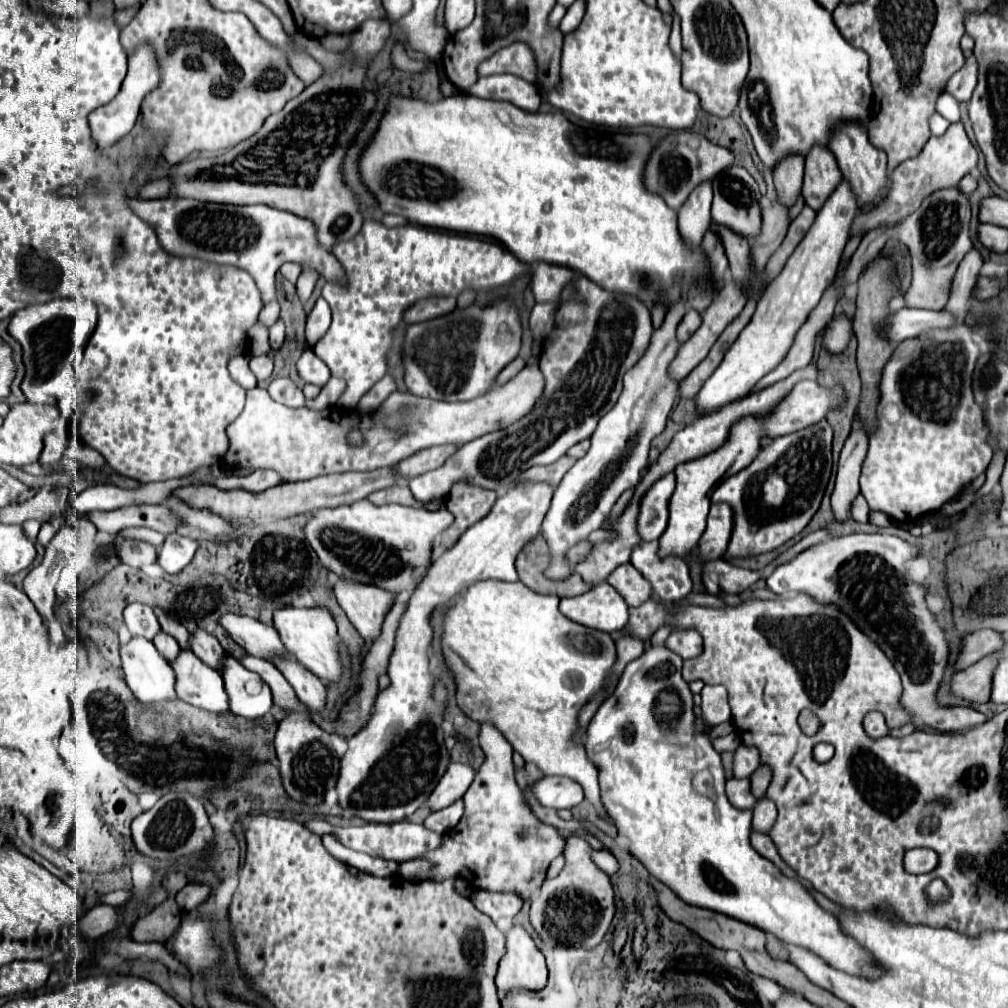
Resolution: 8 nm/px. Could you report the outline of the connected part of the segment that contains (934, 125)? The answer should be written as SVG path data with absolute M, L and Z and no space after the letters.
M935 114L933 118L931 118L931 134L933 136L941 136L941 134L945 134L945 130L949 128L949 120L945 120L941 114Z

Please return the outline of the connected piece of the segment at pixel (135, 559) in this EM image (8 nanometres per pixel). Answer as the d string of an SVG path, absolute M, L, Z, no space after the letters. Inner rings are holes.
M123 538L123 542L115 544L115 552L123 564L133 568L141 568L143 564L153 564L157 560L157 550L153 544L133 538Z

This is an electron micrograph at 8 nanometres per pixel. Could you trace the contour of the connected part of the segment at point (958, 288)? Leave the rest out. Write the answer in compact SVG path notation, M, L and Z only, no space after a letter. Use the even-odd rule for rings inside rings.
M971 250L957 268L949 302L943 308L949 314L955 314L955 318L963 318L963 314L967 314L967 310L969 310L971 290L975 288L975 278L979 276L981 264L983 264L981 254L977 250Z

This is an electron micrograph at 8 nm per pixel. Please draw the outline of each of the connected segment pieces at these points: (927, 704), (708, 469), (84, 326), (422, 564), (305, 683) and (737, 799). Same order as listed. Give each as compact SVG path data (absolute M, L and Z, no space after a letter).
M849 534L815 544L799 552L791 562L781 564L767 578L775 594L783 590L805 592L817 602L839 604L893 662L903 680L901 704L929 728L941 732L961 732L983 724L987 718L969 706L943 706L937 700L939 682L943 680L949 660L949 640L945 630L927 608L927 588L907 578L907 562L919 556L919 548L887 534Z
M811 380L797 382L791 388L791 394L787 394L787 398L783 398L783 402L779 402L779 406L771 410L771 414L767 414L769 418L743 418L743 422L737 422L735 426L731 426L731 438L717 452L679 464L675 468L677 488L669 502L669 524L663 536L659 538L659 558L669 558L669 556L685 558L687 550L691 550L691 546L697 546L705 530L705 520L709 514L713 490L717 488L719 482L747 468L755 460L755 456L761 450L763 438L777 438L777 436L803 430L809 424L815 424L821 418L825 418L827 412L843 404L843 400L845 400L845 394L839 386L833 390L827 390Z
M57 298L45 304L33 304L13 314L7 332L23 348L25 376L21 390L31 404L55 406L63 388L73 378L73 362L83 354L95 330L95 304L85 298Z
M359 500L351 506L317 510L303 530L323 566L335 576L375 584L389 592L413 592L415 580L421 578L431 564L433 538L451 522L453 516L445 508L429 512L423 506L375 506L369 500Z
M287 656L271 664L287 678L287 682L291 682L293 690L297 692L303 704L307 704L313 712L321 712L325 708L325 696L327 696L325 684L315 674L311 674L305 666L301 666L301 662Z
M729 780L727 798L733 806L753 806L753 794L749 790L749 780Z

